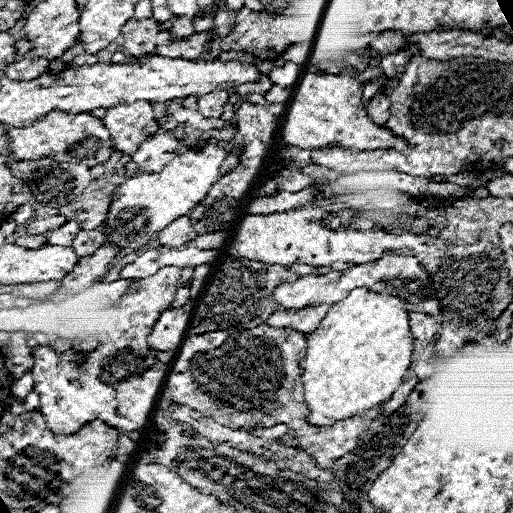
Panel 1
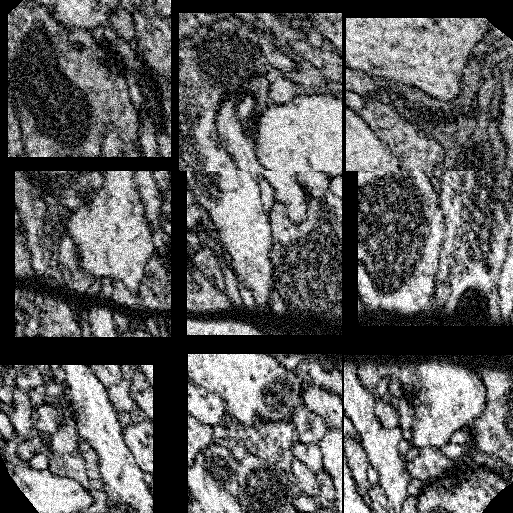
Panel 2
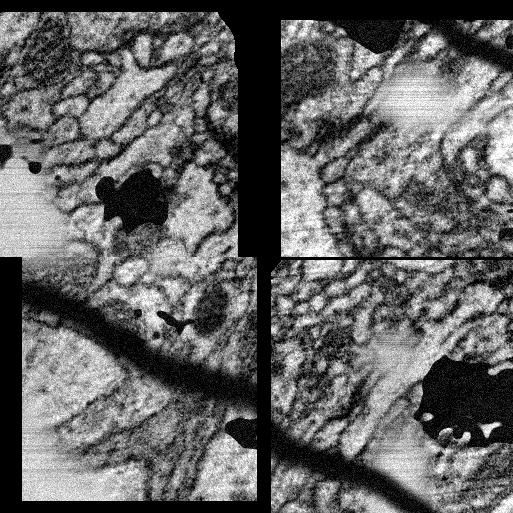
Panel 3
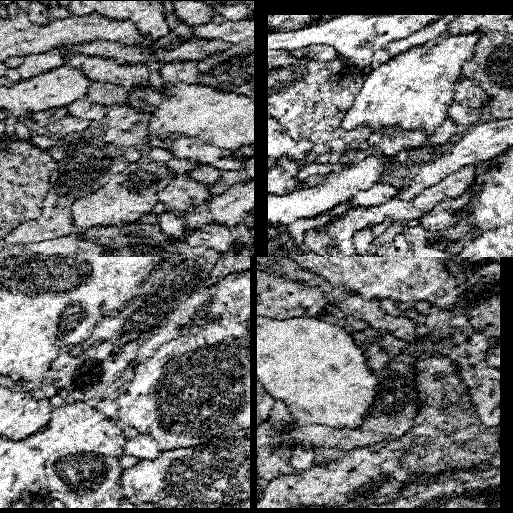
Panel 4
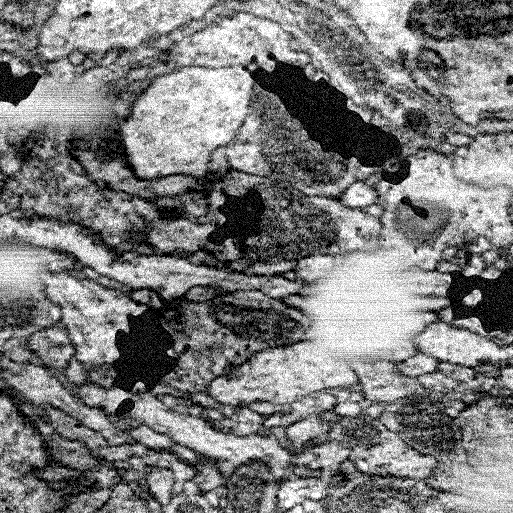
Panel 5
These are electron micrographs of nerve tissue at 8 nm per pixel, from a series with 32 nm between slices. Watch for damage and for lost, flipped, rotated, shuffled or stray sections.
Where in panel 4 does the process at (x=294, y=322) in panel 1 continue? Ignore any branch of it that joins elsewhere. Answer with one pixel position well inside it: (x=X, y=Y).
(x=280, y=419)

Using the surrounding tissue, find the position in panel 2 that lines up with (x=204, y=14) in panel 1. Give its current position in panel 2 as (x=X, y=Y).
(x=24, y=402)

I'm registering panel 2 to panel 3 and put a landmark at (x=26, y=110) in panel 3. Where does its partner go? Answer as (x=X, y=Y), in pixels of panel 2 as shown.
(x=264, y=435)

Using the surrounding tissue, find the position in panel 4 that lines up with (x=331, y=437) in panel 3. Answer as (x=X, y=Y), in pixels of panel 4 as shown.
(x=374, y=192)

